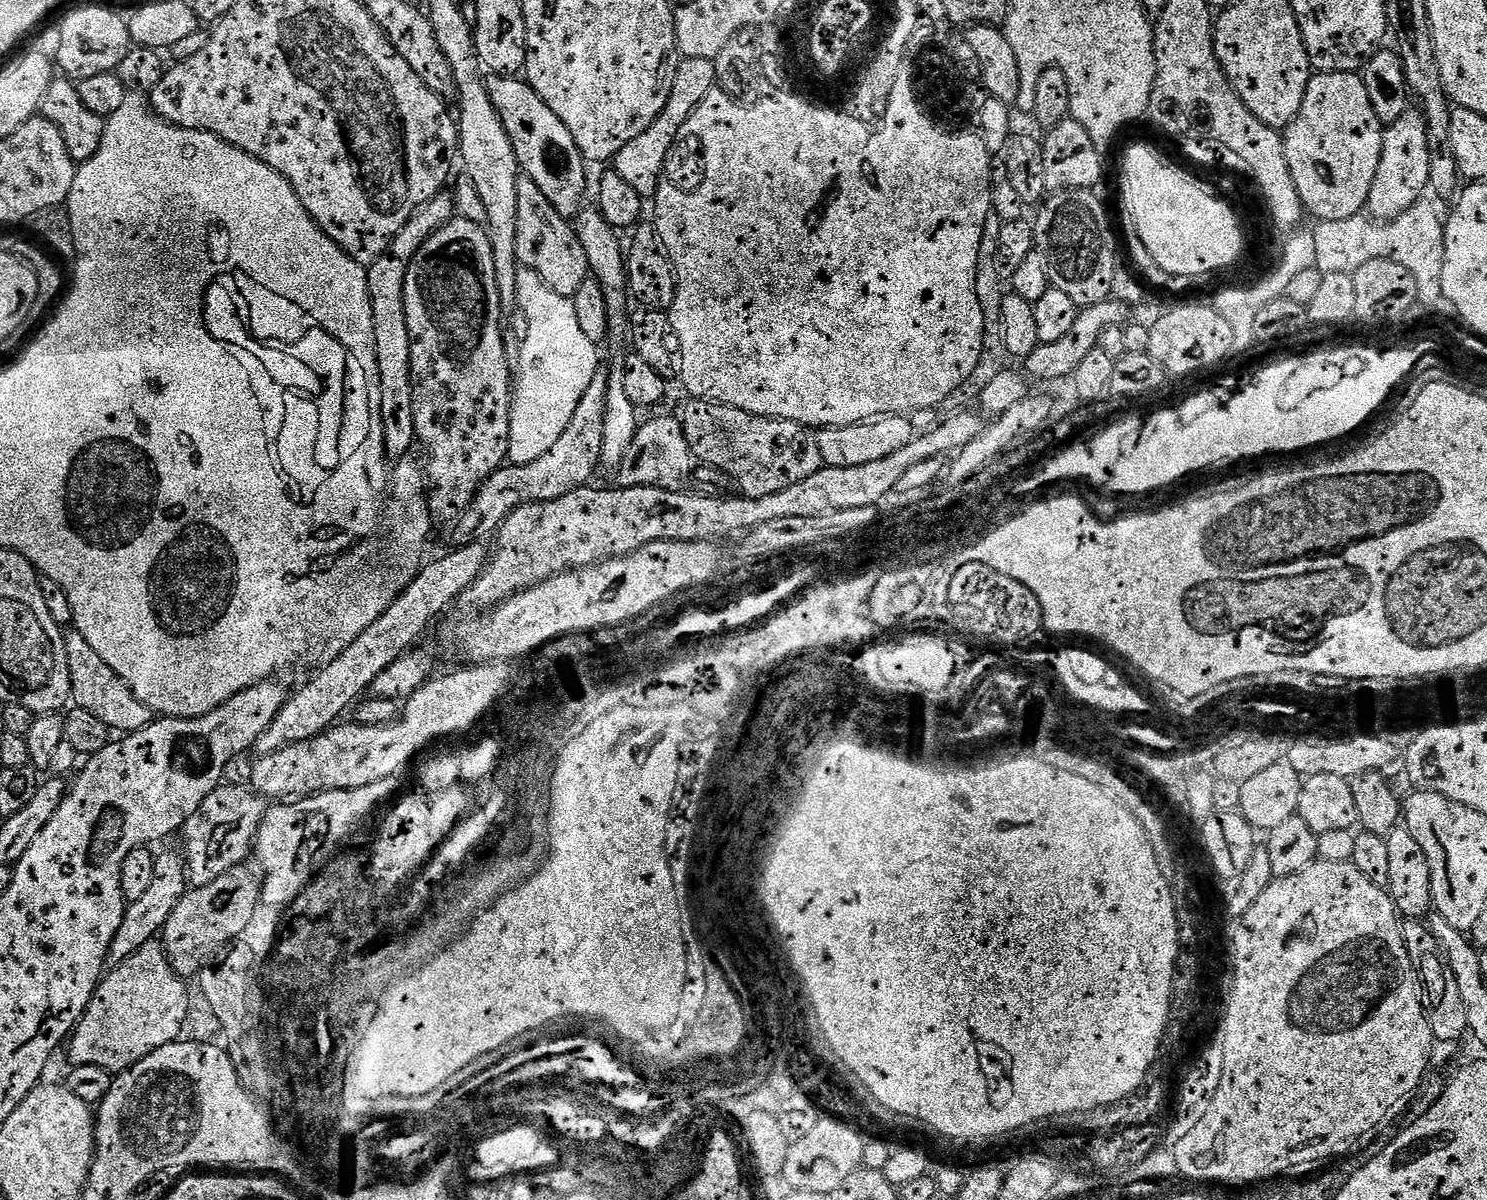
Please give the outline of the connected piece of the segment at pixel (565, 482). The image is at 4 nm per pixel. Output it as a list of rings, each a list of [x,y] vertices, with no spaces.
[[[600,370],[586,387],[581,401],[573,410],[565,433],[558,438],[558,442],[553,443],[553,448],[529,464],[520,464],[515,466],[516,468],[505,466],[492,473],[473,498],[472,505],[462,513],[463,519],[484,520],[485,526],[492,530],[510,511],[521,504],[562,498],[563,495],[570,494],[575,488],[581,488],[591,481],[592,471],[600,468],[607,393],[608,373]]]

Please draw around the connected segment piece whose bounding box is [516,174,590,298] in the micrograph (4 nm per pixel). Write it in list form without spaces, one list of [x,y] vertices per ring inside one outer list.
[[[523,174],[518,178],[516,258],[528,272],[536,272],[550,290],[562,296],[572,298],[590,276],[586,250],[582,250],[575,227],[562,214],[558,214],[546,194],[542,194],[532,179]]]

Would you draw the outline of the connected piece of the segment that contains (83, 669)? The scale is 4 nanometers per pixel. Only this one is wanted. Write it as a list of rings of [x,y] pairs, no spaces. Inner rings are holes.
[[[69,630],[63,633],[62,660],[63,663],[64,660],[68,663],[68,680],[72,683],[75,707],[90,710],[90,714],[94,714],[94,718],[100,719],[113,733],[120,732],[116,734],[137,732],[139,728],[152,723],[152,709],[136,699],[134,693],[128,689],[128,683],[118,678],[118,674],[114,674],[114,670],[110,670],[110,666],[106,666],[102,658],[98,658],[98,653],[90,647],[86,638],[82,638],[80,632]]]

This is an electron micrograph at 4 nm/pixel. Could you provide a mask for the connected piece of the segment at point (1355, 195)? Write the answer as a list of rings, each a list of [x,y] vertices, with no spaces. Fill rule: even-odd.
[[[1352,70],[1317,71],[1306,86],[1300,113],[1282,132],[1284,153],[1290,174],[1294,178],[1294,186],[1298,186],[1305,213],[1312,215],[1313,212],[1317,221],[1352,220],[1358,217],[1356,215],[1360,211],[1363,213],[1379,159],[1382,158],[1385,125],[1381,124],[1370,102],[1363,75],[1356,73],[1355,76],[1354,73],[1356,72]],[[1318,164],[1334,166],[1336,176],[1340,172],[1342,178],[1346,178],[1342,180],[1346,184],[1346,188],[1342,188],[1342,194],[1324,194],[1322,184],[1318,192],[1318,182],[1332,182],[1322,180],[1322,172],[1328,172],[1328,168],[1318,170]]]

